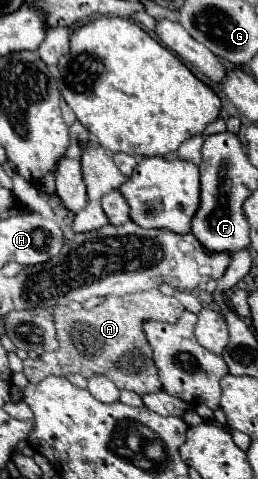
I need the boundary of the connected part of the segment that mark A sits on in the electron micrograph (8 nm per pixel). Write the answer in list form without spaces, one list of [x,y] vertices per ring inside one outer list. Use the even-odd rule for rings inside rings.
[[[160,289],[130,293],[124,297],[106,297],[106,301],[90,311],[80,309],[72,311],[64,305],[54,309],[56,323],[56,339],[60,347],[56,351],[44,353],[38,359],[24,359],[24,375],[30,383],[40,383],[48,375],[68,377],[72,373],[80,373],[84,377],[104,375],[118,389],[128,389],[138,395],[158,391],[160,381],[150,355],[150,345],[146,343],[142,321],[158,319],[166,323],[176,323],[184,313],[182,303],[176,297],[168,297],[160,293]]]

